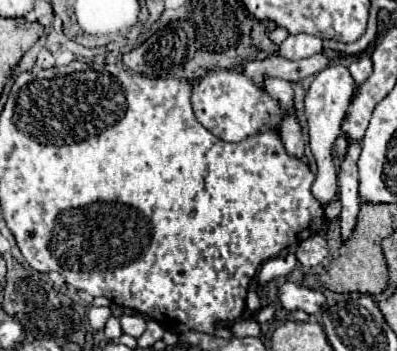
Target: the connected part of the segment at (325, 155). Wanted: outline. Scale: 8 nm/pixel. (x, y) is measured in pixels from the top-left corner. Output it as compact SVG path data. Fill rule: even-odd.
M327 65L323 71L319 71L305 95L305 115L307 115L307 125L309 125L309 145L311 153L317 163L317 175L311 185L313 197L325 207L329 201L335 199L337 195L337 171L333 165L331 149L335 139L341 135L341 121L347 113L347 107L353 99L353 77L343 65Z

